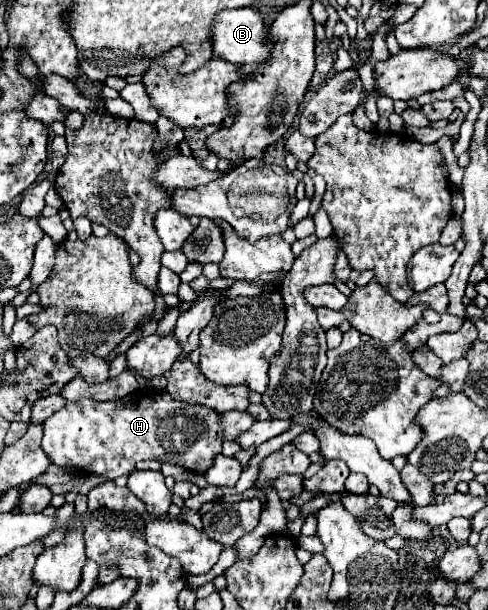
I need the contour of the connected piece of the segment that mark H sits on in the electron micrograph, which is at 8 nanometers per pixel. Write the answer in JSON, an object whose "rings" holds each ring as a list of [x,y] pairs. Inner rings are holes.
{"rings":[[[165,391],[133,393],[121,401],[105,403],[81,399],[67,403],[45,419],[41,449],[57,467],[79,467],[85,473],[95,473],[105,479],[127,475],[145,459],[157,459],[187,469],[189,449],[189,459],[197,467],[193,473],[205,473],[213,463],[213,457],[221,453],[221,423],[219,413],[201,405],[173,401]]]}

